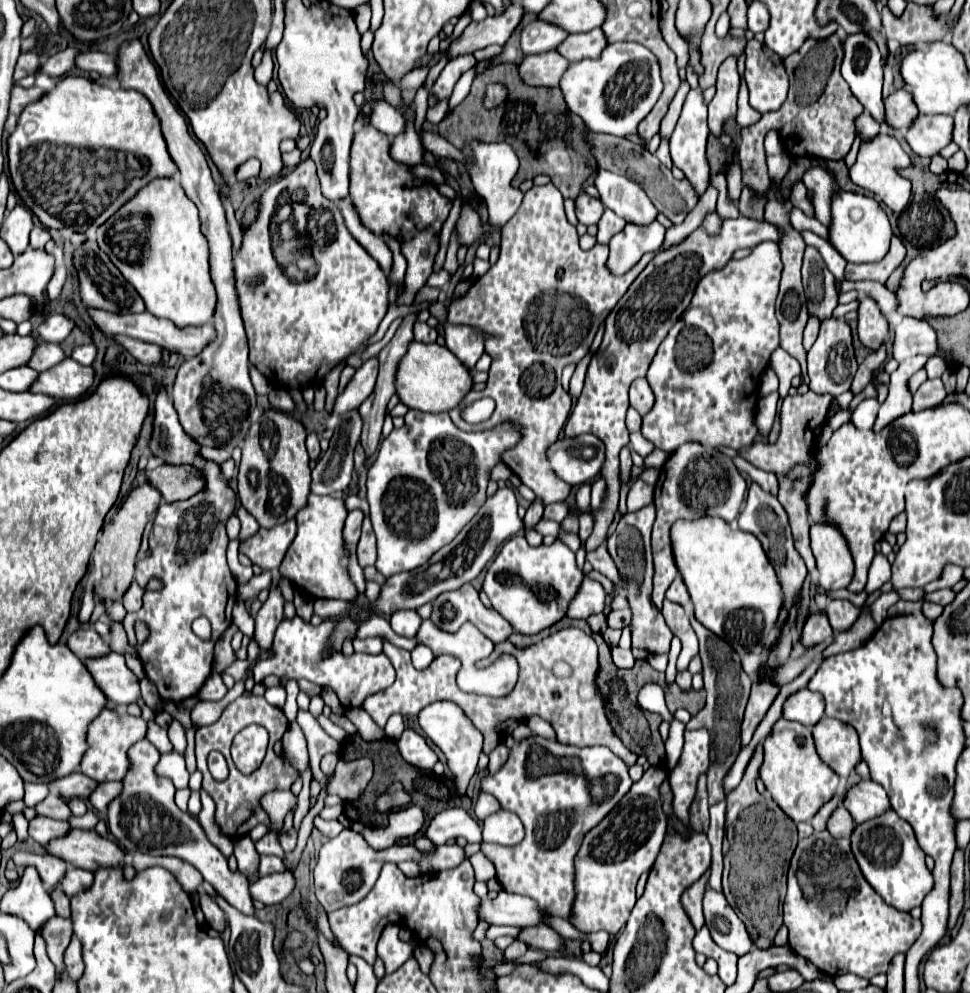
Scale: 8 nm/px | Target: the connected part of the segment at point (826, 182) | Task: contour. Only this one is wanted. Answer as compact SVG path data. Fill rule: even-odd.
M810 168L804 174L806 188L812 192L812 202L814 202L814 210L816 210L816 218L828 226L832 222L830 218L830 208L832 208L832 198L836 196L838 184L828 176L828 172L824 172L822 168Z

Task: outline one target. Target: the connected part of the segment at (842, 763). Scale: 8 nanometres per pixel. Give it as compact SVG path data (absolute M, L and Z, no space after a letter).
M824 718L812 730L816 740L816 750L820 758L834 768L840 778L848 778L856 764L862 760L860 756L860 740L856 730L836 718Z

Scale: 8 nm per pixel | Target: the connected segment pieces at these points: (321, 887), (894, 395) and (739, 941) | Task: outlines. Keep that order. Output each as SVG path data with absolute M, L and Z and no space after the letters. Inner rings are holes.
M350 828L342 830L334 840L328 840L318 854L318 864L314 868L314 884L316 898L324 906L326 912L334 912L342 906L352 906L360 902L376 884L378 874L386 862L402 862L402 860L420 860L424 854L416 846L394 846L390 850L374 850L362 834L352 832Z
M914 356L904 360L896 372L892 372L890 376L890 392L888 398L884 400L884 404L880 406L874 430L882 430L884 426L888 426L892 420L896 420L898 416L902 416L904 412L912 410L912 392L908 388L908 380L912 378L912 374L916 374L924 364L926 364L926 356Z
M706 890L704 894L704 918L714 942L738 956L754 948L754 940L748 934L744 922L736 916L734 908L726 902L724 894Z

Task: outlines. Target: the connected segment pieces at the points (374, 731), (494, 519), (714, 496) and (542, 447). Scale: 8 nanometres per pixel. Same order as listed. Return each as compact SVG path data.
M350 708L350 710L346 710L346 716L354 722L354 726L358 728L360 736L366 742L374 742L384 736L384 730L368 716L368 712L364 708Z
M500 488L494 496L486 500L486 504L480 508L480 512L464 526L464 530L444 548L440 548L426 566L416 568L412 572L402 572L396 576L390 576L386 584L382 586L380 600L364 610L362 616L370 612L378 612L384 616L390 616L396 612L396 608L420 608L432 600L436 600L440 594L458 590L462 584L472 582L492 560L498 546L510 540L514 534L524 530L524 520L516 512L516 496L512 488Z
M686 442L668 456L662 466L660 478L656 482L656 522L652 530L652 552L654 552L654 592L652 602L662 610L662 600L666 588L678 576L670 528L676 520L698 520L702 516L720 516L726 522L732 522L738 516L740 504L746 498L748 484L742 478L740 470L730 456L722 454L716 448L708 448L700 442Z
M554 184L534 186L524 194L524 202L520 210L502 226L500 258L496 260L496 264L492 264L492 268L484 276L474 280L464 296L454 298L448 306L448 318L454 324L472 324L484 328L484 332L488 332L490 336L486 340L486 352L492 356L492 366L490 366L490 378L486 390L468 394L464 398L466 406L470 406L474 400L482 396L488 396L496 402L494 414L482 424L468 424L462 418L464 408L454 408L454 412L450 412L450 418L458 428L478 430L478 428L490 428L492 424L500 424L500 420L508 420L516 416L516 420L524 424L524 440L516 448L512 448L512 452L504 454L504 464L526 486L530 486L536 492L536 496L544 496L546 504L564 502L572 492L572 486L568 486L568 482L558 478L552 466L548 464L550 462L548 448L558 440L572 410L572 398L560 384L562 368L572 362L580 362L584 354L588 354L600 324L616 306L616 302L624 296L624 292L636 280L636 276L644 270L644 266L654 258L654 254L646 254L636 264L636 268L632 268L624 276L612 276L606 268L606 258L608 258L608 246L596 246L588 252L584 252L578 246L578 234L576 228L566 218L564 198L560 190Z

